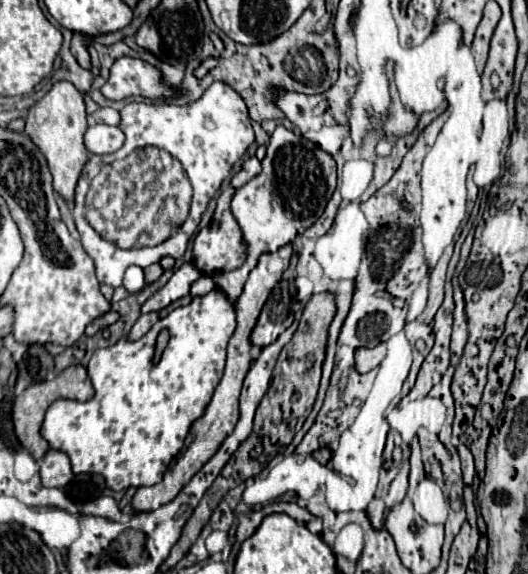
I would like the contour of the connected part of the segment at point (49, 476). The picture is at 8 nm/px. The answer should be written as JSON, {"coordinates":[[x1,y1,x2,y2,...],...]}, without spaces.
{"coordinates":[[47,451,47,455,39,461,39,467,39,475,45,487,62,489,73,479,69,457,63,451]]}

